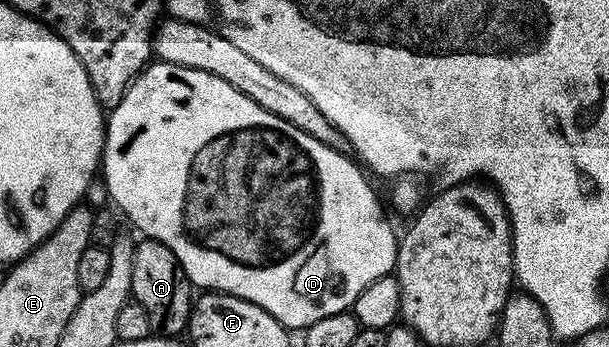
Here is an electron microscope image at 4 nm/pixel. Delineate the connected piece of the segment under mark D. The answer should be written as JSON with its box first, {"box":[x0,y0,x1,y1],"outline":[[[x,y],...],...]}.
{"box":[99,62,398,330],"outline":[[[153,62],[137,75],[133,85],[108,113],[105,150],[99,168],[103,176],[105,172],[105,188],[114,200],[112,203],[120,209],[123,216],[125,211],[126,218],[141,231],[142,237],[163,242],[163,246],[172,250],[175,258],[179,258],[190,285],[209,292],[238,296],[239,299],[245,299],[269,311],[282,327],[288,330],[304,330],[311,322],[327,318],[327,314],[339,314],[352,309],[355,298],[359,298],[363,289],[371,286],[371,282],[390,275],[397,266],[398,233],[393,233],[393,228],[389,225],[372,186],[369,185],[370,177],[356,159],[353,161],[348,160],[349,158],[348,155],[336,152],[331,146],[319,142],[319,138],[303,134],[303,130],[291,126],[291,122],[283,122],[283,118],[267,114],[267,110],[251,102],[247,94],[239,94],[239,90],[235,90],[231,82],[223,82],[223,78],[207,74],[207,70],[191,70],[187,66]]]}

